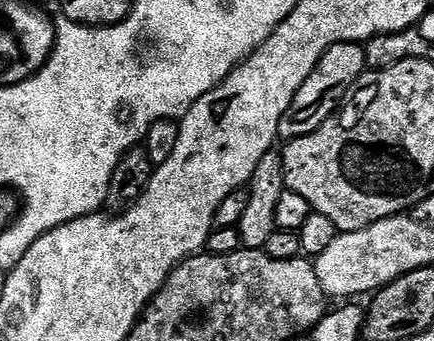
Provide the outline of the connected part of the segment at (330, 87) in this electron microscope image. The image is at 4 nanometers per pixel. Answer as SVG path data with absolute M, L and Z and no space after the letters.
M338 44L325 50L325 54L317 62L313 74L309 74L309 78L305 78L305 82L301 86L301 90L297 90L289 110L285 110L279 123L279 140L293 141L317 131L323 120L329 119L330 116L339 112L341 105L354 89L355 83L368 68L367 49L363 44Z

